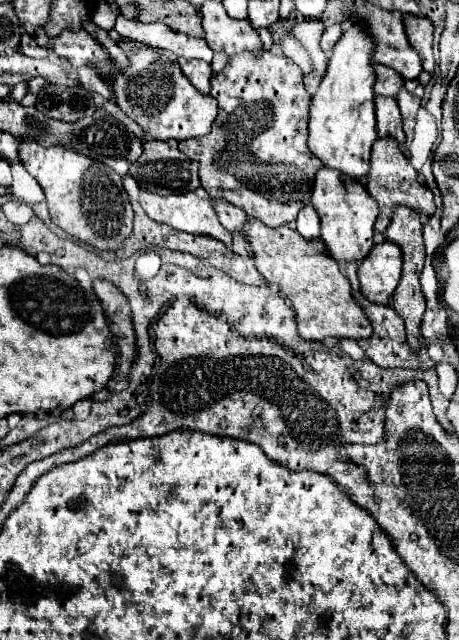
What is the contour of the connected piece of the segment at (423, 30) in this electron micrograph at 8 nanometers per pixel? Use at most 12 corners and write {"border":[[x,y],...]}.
{"border":[[404,16],[410,46],[424,70],[434,72],[432,32],[426,16]]}

